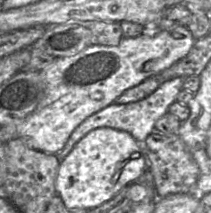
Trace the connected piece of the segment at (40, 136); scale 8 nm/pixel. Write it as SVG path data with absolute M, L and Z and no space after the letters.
M185 26L159 31L145 28L144 33L140 36L123 37L115 46L93 44L75 55L54 58L48 66L40 71L43 81L42 97L35 110L19 126L18 138L33 149L56 155L62 150L73 130L86 118L114 103L126 90L185 57L195 41L191 31Z

